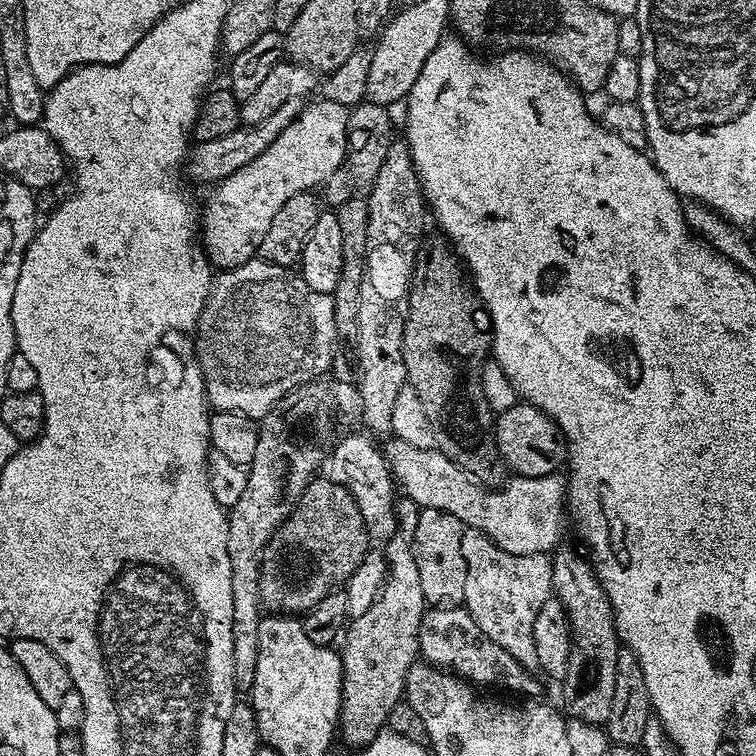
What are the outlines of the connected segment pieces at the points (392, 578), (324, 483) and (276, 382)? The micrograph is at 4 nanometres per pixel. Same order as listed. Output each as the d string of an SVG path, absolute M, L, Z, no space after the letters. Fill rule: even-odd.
M407 535L392 536L382 548L386 561L384 584L376 601L366 610L366 614L351 617L342 636L344 648L340 652L340 661L344 671L344 693L340 699L339 739L344 739L353 750L359 750L370 744L376 735L387 725L390 710L405 699L404 687L408 672L420 656L420 623L426 611L426 601L422 594L422 581L418 578L418 562L412 553L412 542Z
M313 478L308 483L308 489L305 490L303 498L298 501L288 518L282 522L282 526L276 529L276 533L270 538L270 542L265 546L264 552L260 556L260 603L265 609L276 614L303 614L309 612L315 604L322 602L322 598L326 598L331 592L343 589L347 585L348 580L354 574L354 570L358 570L358 566L364 561L364 557L368 555L369 551L370 537L364 531L362 514L358 510L358 504L354 502L352 495L342 486L338 486L326 478Z
M257 258L246 262L237 268L230 268L221 271L212 281L212 289L204 303L202 314L196 323L194 333L194 351L196 360L200 364L200 373L204 379L204 389L208 395L208 404L218 412L237 412L243 416L249 416L251 420L261 421L266 413L274 407L277 402L288 392L296 388L301 388L304 384L311 384L319 381L323 372L327 373L332 366L332 358L337 355L336 335L336 315L334 314L334 302L331 296L318 294L318 290L310 290L306 282L293 269L283 268L277 264L272 264L263 258Z

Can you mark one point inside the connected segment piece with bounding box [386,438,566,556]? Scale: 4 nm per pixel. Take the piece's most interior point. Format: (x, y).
(525, 516)

